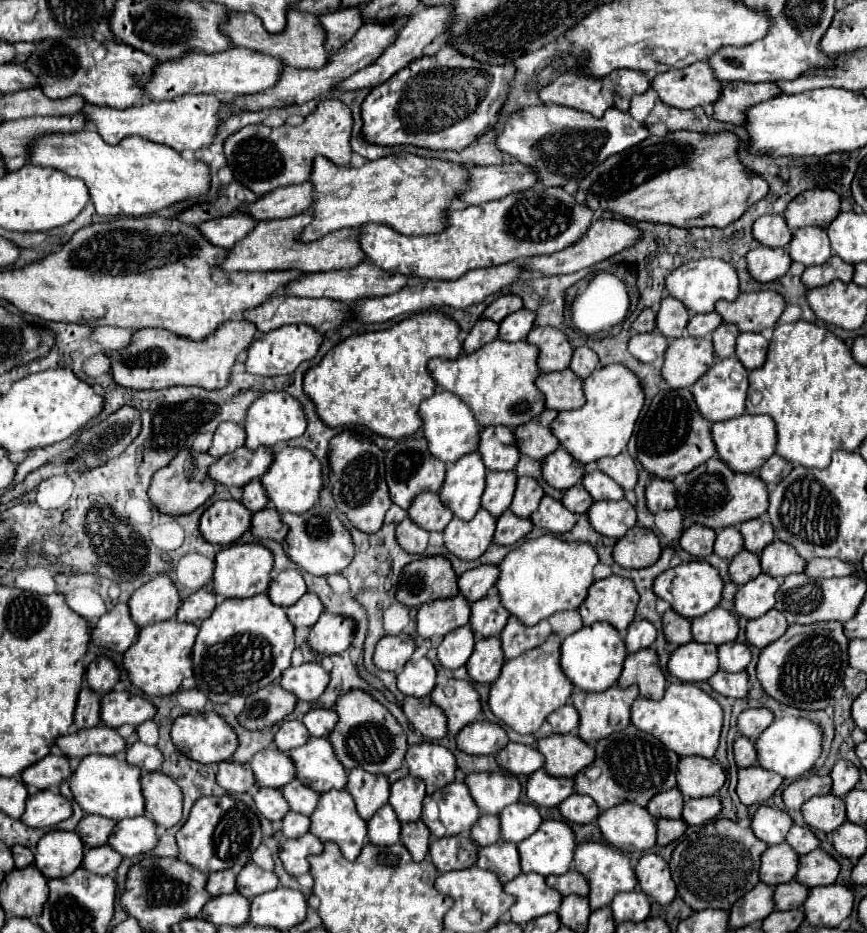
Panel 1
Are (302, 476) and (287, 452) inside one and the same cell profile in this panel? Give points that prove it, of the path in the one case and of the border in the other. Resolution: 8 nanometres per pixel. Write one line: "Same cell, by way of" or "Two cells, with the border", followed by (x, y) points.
Same cell, by way of (294, 476)

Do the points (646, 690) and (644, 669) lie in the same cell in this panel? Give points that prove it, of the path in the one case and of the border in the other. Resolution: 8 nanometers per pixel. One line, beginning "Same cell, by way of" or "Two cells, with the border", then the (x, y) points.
Same cell, by way of (644, 680)

